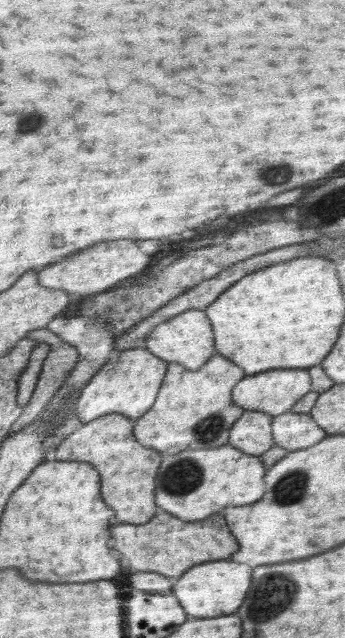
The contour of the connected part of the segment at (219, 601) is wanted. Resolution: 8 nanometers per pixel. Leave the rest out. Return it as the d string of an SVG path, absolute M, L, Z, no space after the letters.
M221 560L221 562L205 562L201 566L193 566L186 570L173 586L172 594L181 603L189 618L209 619L235 613L245 600L251 588L251 566Z

